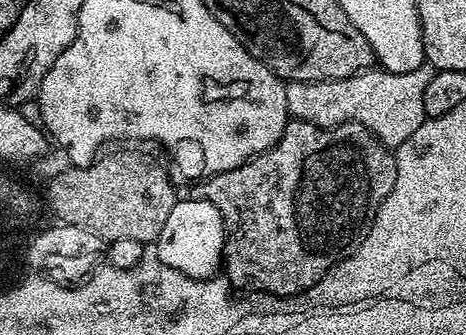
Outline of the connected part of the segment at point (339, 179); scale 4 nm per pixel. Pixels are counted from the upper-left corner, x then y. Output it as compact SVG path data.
M291 119L287 123L284 134L276 142L276 146L272 146L258 156L253 156L250 160L245 160L240 166L236 166L232 170L218 172L215 176L207 176L197 185L198 190L196 192L203 200L212 202L212 205L216 206L216 209L220 210L220 214L223 216L223 226L226 228L225 279L229 280L235 289L241 290L240 288L243 288L241 291L246 294L301 296L309 293L310 288L316 286L316 282L320 282L320 278L324 278L324 274L329 268L336 266L341 260L347 260L360 246L360 242L364 242L364 238L376 218L376 210L380 210L384 198L392 190L392 186L396 186L396 162L394 158L395 153L391 149L387 148L385 144L381 144L367 128L356 122L344 122L335 128L321 128L312 122Z

